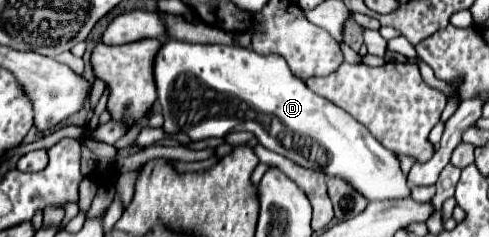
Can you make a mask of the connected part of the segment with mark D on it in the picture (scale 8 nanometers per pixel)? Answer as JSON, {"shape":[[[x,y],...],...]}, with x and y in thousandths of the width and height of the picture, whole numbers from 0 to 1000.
{"shape":[[[344,160],[315,253],[315,338],[339,565],[380,565],[401,599],[458,582],[483,549],[515,557],[540,624],[622,709],[654,717],[658,700],[667,743],[703,751],[753,844],[838,835],[814,658],[761,582],[753,540],[712,473],[630,380],[569,228],[532,236],[479,194],[384,186]]]}

